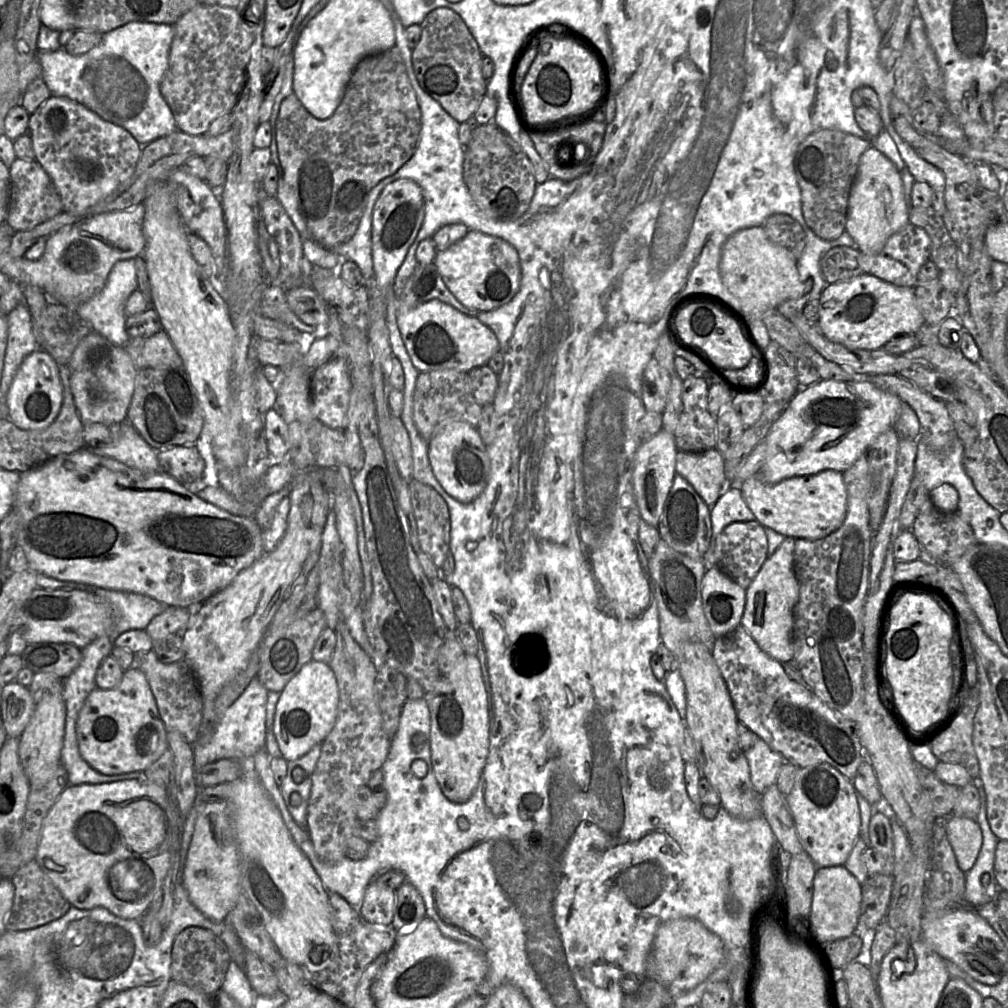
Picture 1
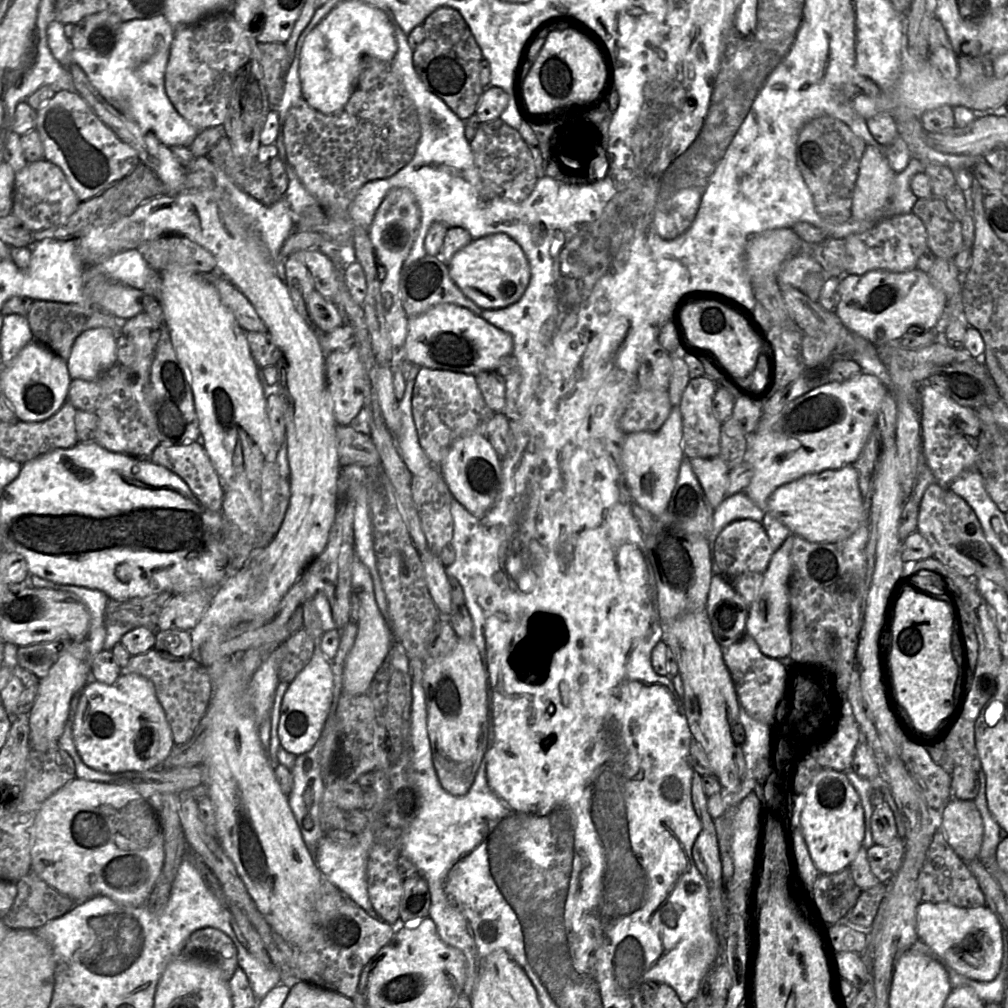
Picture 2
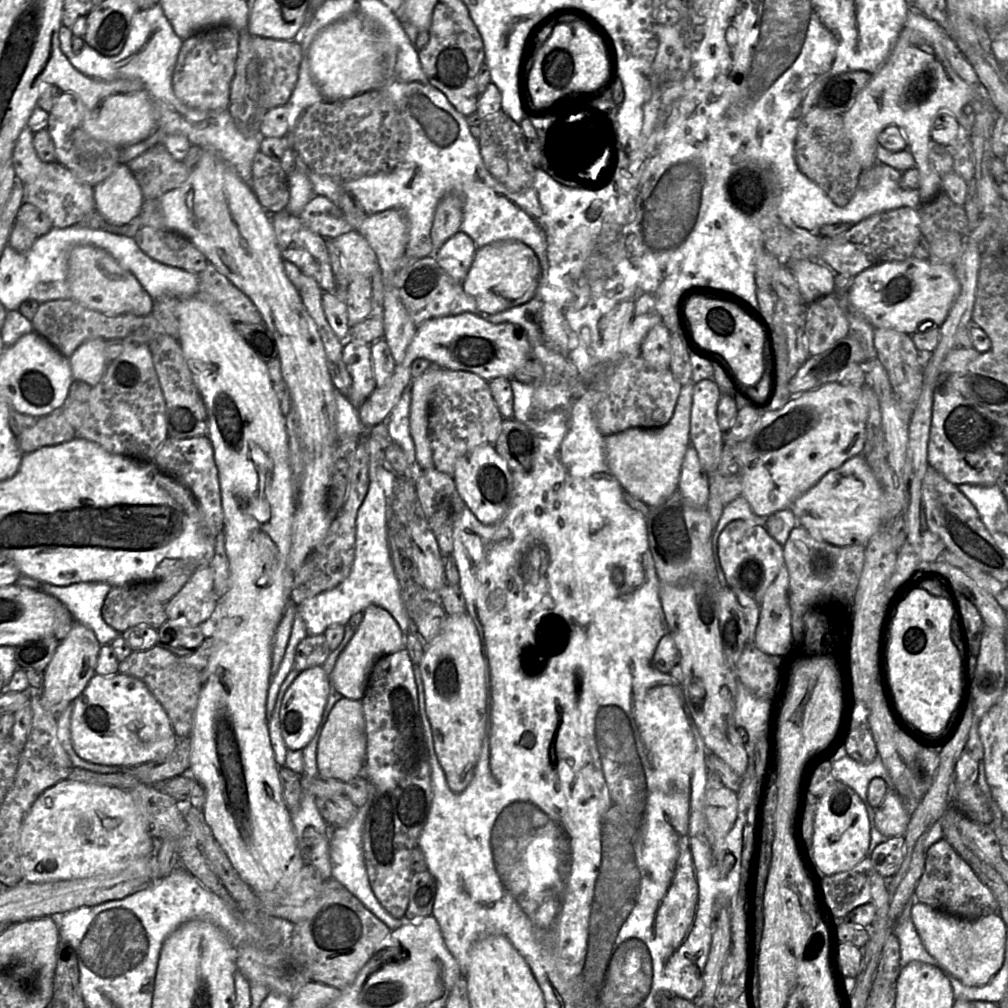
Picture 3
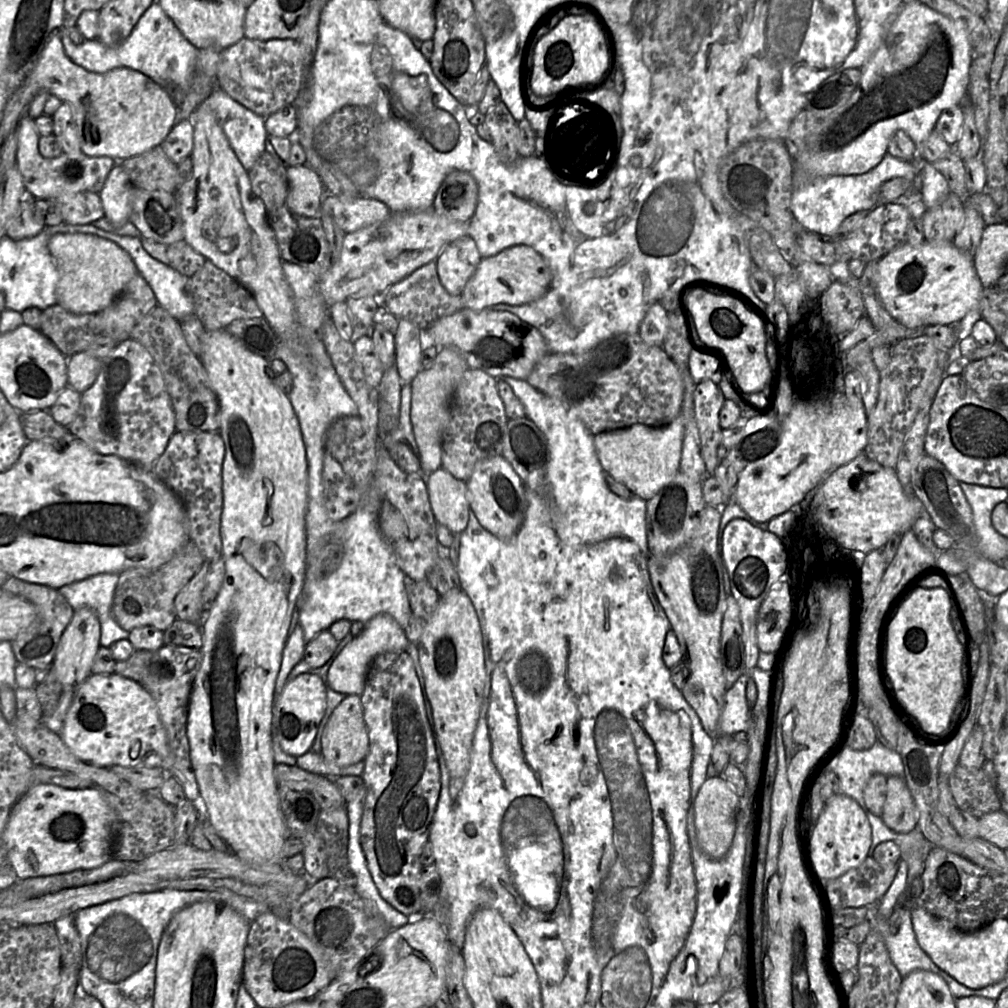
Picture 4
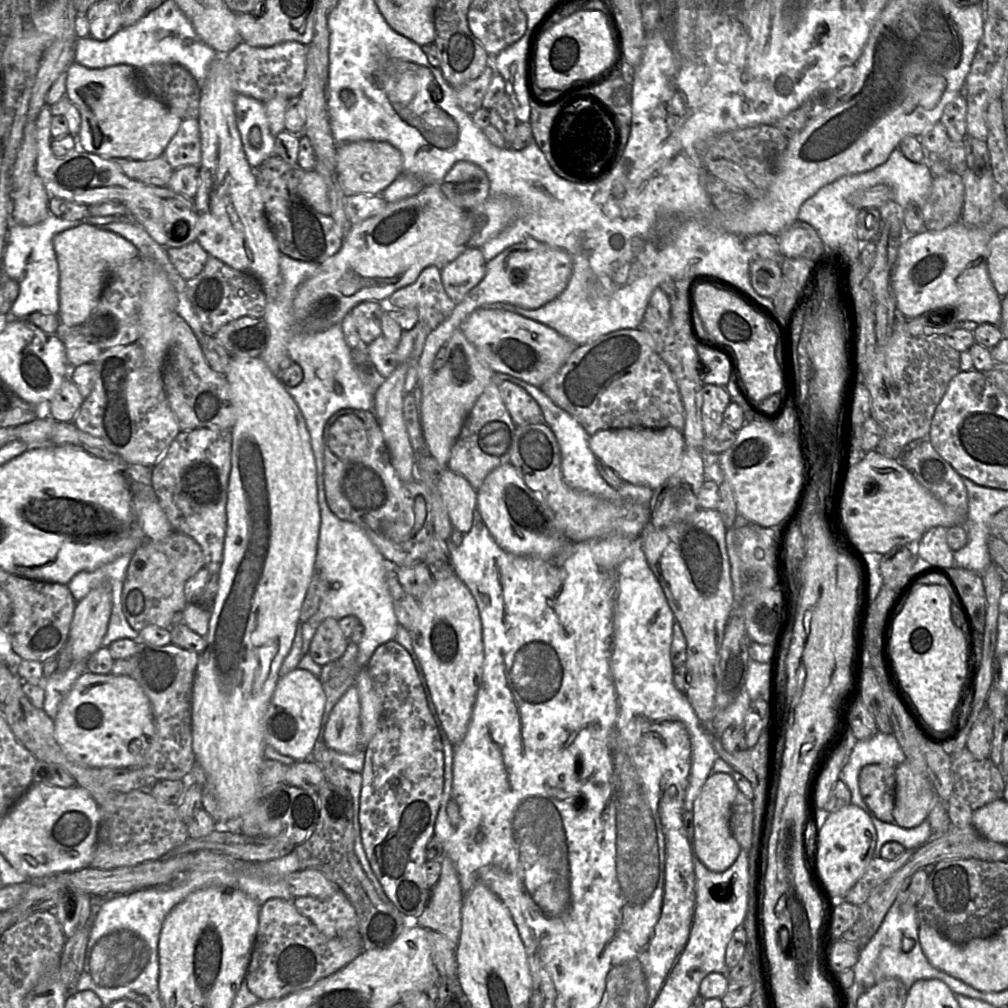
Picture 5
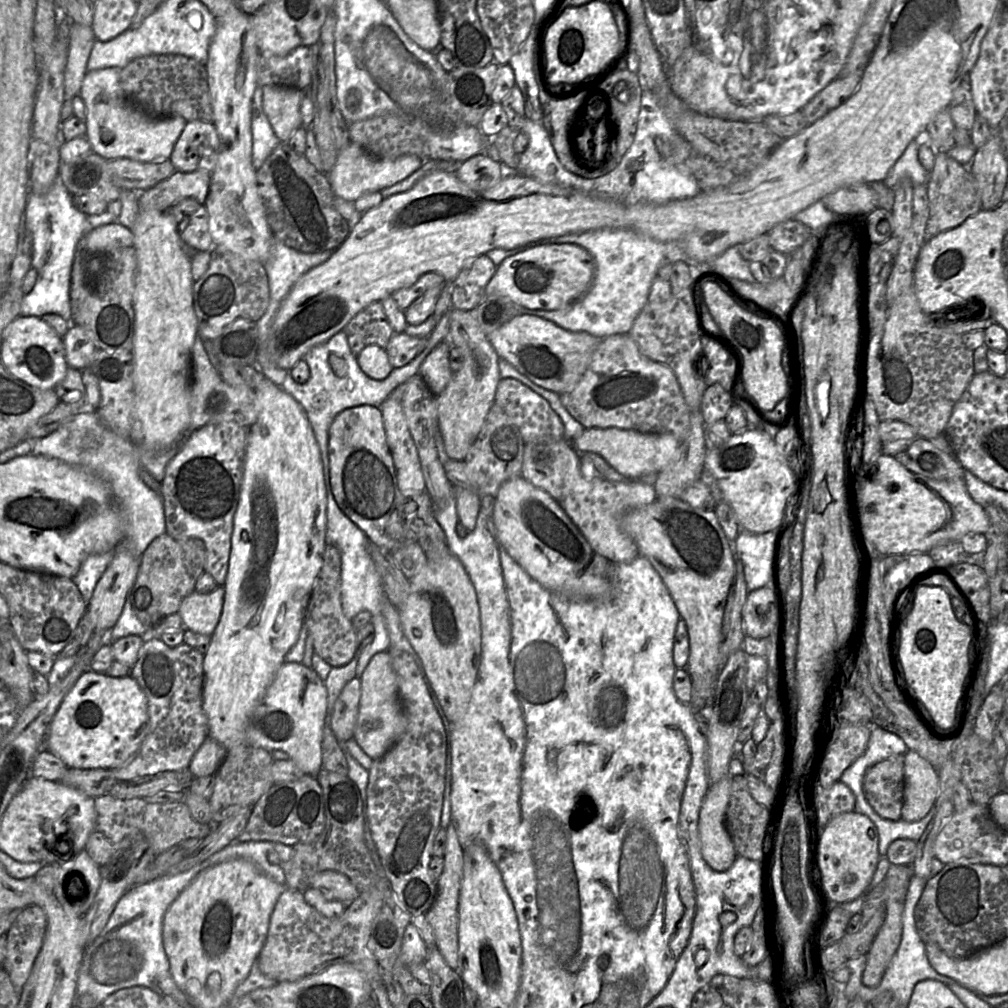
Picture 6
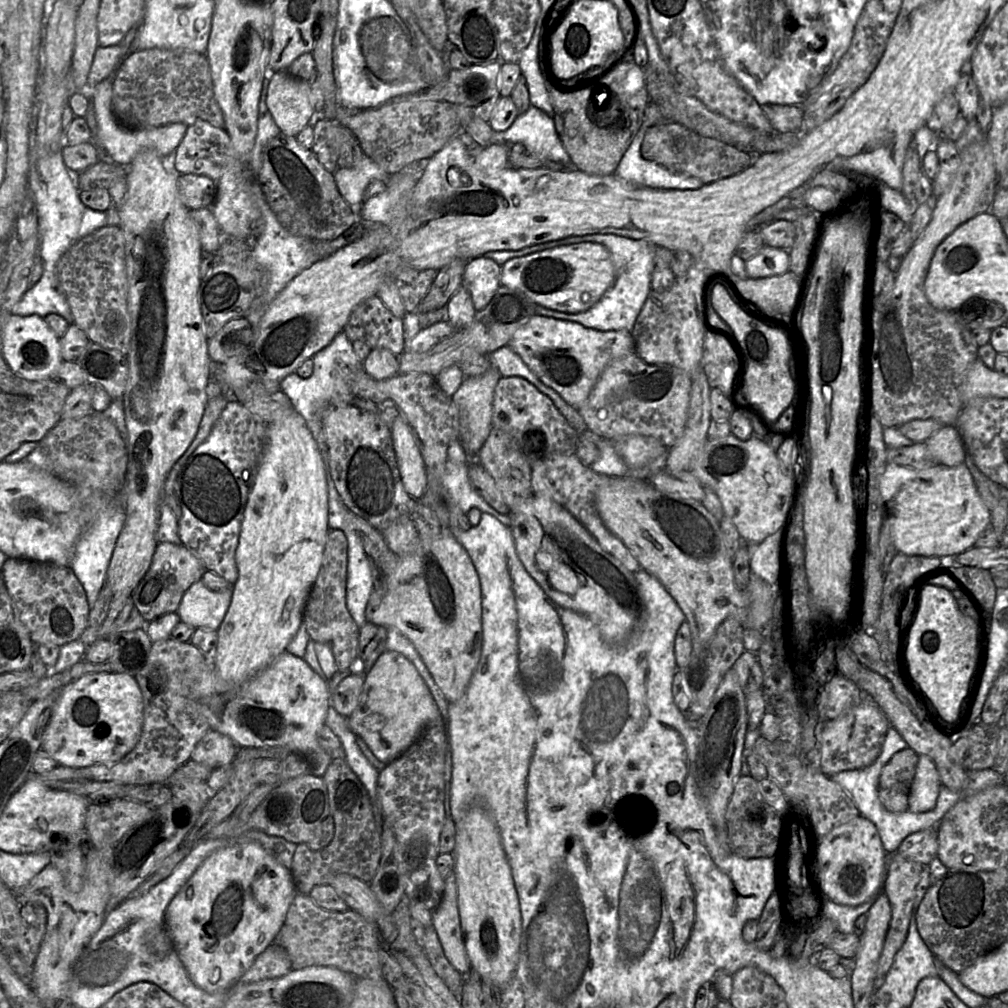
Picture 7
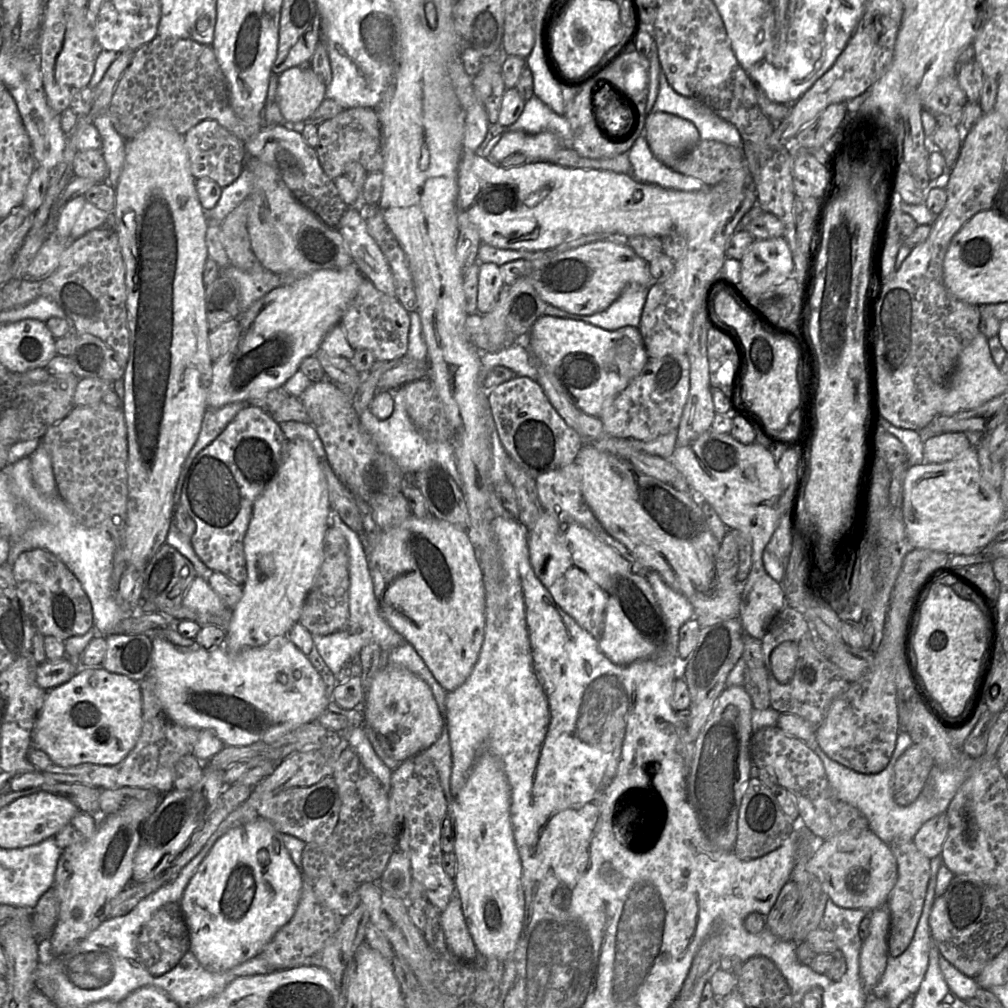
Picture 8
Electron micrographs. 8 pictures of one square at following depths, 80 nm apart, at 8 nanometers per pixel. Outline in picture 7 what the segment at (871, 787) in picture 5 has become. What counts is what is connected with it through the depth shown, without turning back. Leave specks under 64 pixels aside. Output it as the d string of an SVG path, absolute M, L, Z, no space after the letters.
M911 748L897 752L884 765L878 783L879 799L886 810L902 813L908 810L911 784L919 755Z

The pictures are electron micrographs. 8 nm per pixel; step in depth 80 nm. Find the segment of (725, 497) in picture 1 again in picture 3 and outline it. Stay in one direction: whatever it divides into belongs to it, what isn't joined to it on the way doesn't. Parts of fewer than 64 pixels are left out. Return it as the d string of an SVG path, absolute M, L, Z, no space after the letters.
M742 495L738 496L732 502L724 505L721 517L714 528L712 535L712 552L714 562L720 564L718 555L718 540L721 532L728 523L737 519L743 519L765 527L766 518L767 517L755 514L748 501Z

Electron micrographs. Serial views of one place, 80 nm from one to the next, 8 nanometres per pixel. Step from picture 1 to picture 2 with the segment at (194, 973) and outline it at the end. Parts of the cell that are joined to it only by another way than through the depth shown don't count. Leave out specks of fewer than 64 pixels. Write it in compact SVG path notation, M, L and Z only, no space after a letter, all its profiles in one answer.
M213 928L194 931L186 940L181 956L212 960L220 967L226 981L237 968L237 951L233 942Z

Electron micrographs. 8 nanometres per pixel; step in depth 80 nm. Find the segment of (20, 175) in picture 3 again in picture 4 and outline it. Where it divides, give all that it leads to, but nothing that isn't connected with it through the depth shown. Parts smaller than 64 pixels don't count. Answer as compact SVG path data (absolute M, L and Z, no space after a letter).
M25 116L18 123L16 166L19 169L26 192L37 199L56 199L67 192L90 191L99 194L105 181L116 165L116 161L106 156L88 156L82 151L66 152L54 158L43 157L38 149L40 134L34 118Z

